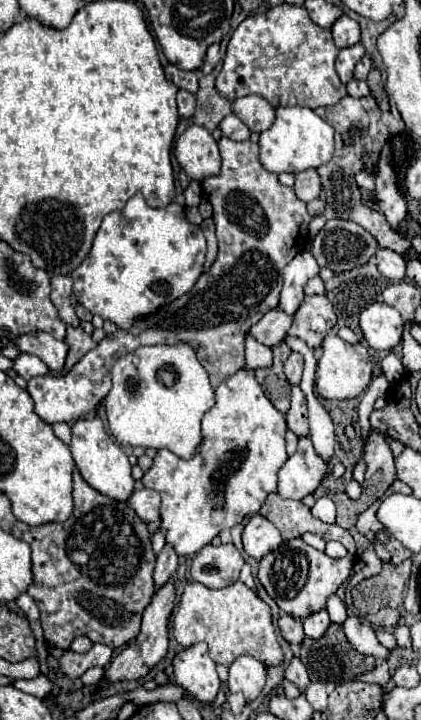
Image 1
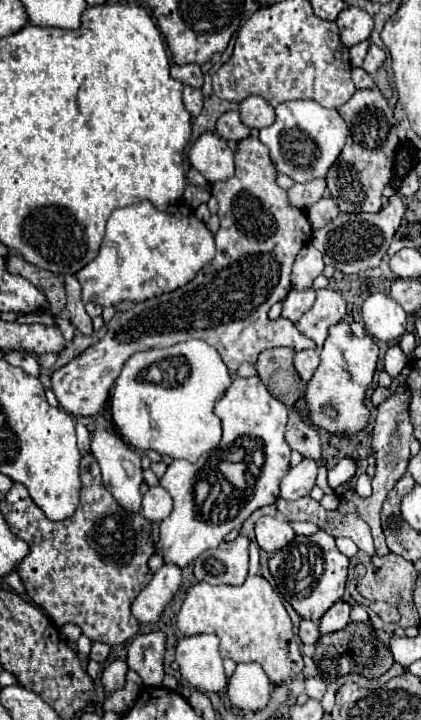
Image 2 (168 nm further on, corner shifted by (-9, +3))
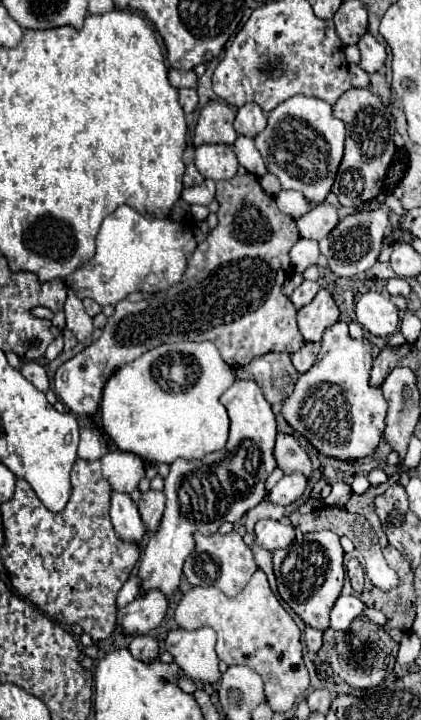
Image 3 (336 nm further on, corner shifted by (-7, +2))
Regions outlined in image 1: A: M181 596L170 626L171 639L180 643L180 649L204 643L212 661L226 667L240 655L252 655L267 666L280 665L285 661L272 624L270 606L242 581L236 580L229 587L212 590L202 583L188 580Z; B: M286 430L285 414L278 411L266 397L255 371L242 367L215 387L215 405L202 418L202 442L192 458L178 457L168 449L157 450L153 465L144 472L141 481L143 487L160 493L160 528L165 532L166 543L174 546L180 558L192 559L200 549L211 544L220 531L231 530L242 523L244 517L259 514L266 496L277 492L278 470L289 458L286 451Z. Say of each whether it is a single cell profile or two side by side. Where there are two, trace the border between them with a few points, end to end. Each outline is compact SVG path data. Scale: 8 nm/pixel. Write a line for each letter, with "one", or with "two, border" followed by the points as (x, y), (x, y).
A: one
B: one

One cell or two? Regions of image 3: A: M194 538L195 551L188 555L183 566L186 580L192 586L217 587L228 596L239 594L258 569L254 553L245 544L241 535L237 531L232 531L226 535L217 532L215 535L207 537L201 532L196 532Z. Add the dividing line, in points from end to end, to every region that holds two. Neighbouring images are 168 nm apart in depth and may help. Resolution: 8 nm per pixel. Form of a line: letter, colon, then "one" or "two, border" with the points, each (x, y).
A: one

